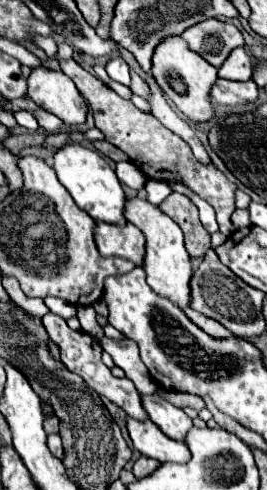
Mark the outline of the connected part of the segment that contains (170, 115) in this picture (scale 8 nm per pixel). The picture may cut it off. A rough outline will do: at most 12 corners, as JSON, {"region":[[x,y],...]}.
{"region":[[149,77],[149,105],[167,129],[187,141],[195,159],[211,163],[193,127],[165,101],[161,87]]}

